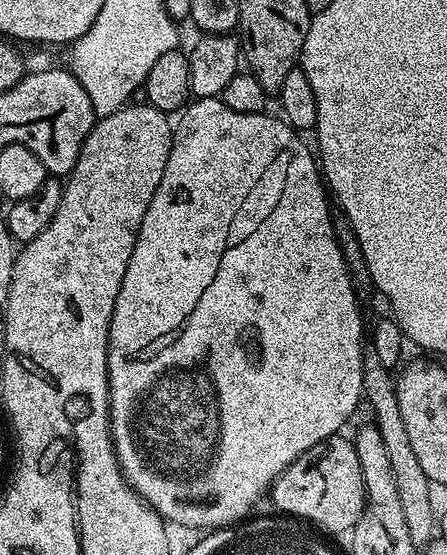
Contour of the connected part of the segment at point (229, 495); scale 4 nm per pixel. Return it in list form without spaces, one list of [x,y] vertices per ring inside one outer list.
[[[199,98],[199,99],[196,99],[196,100],[193,100],[193,101],[190,101],[190,102],[189,102],[189,103],[188,103],[188,105],[186,105],[186,106],[185,106],[185,107],[184,107],[184,110],[183,110],[183,113],[182,113],[182,114],[181,114],[181,115],[180,115],[180,117],[181,117],[181,116],[182,116],[182,118],[181,118],[181,123],[180,123],[180,122],[179,122],[179,121],[178,121],[178,122],[177,122],[177,123],[176,123],[176,126],[175,126],[175,129],[174,129],[174,132],[173,132],[173,143],[172,143],[172,144],[171,144],[171,152],[170,152],[170,153],[169,153],[169,155],[168,155],[168,156],[167,156],[167,168],[163,168],[163,180],[159,180],[159,188],[155,188],[155,196],[151,196],[151,204],[150,204],[150,205],[149,205],[149,207],[148,207],[148,208],[147,208],[147,216],[143,216],[143,224],[142,224],[142,225],[141,225],[141,227],[140,227],[140,228],[139,228],[139,232],[138,232],[138,233],[137,233],[137,239],[136,239],[136,240],[135,240],[135,248],[134,248],[134,249],[133,249],[133,251],[132,251],[132,252],[131,252],[131,260],[127,260],[127,272],[123,272],[123,284],[119,284],[119,296],[118,296],[118,297],[117,297],[117,299],[116,299],[116,300],[115,300],[115,312],[114,312],[114,313],[113,313],[113,316],[112,316],[112,318],[111,318],[111,328],[110,328],[110,329],[109,329],[109,349],[108,349],[108,351],[107,351],[107,357],[108,357],[108,360],[109,360],[109,430],[110,430],[110,432],[112,432],[112,434],[113,434],[113,451],[115,451],[115,453],[116,453],[116,454],[117,454],[117,462],[118,462],[118,463],[119,463],[119,464],[120,464],[120,465],[121,465],[121,471],[122,471],[122,472],[124,472],[124,474],[125,474],[125,478],[126,478],[126,480],[127,480],[127,481],[129,481],[129,487],[130,487],[130,488],[131,488],[131,489],[133,489],[133,491],[134,491],[134,492],[135,492],[135,493],[137,493],[137,494],[138,494],[138,495],[139,495],[139,496],[140,496],[140,497],[141,497],[141,498],[142,498],[142,499],[143,499],[143,500],[144,500],[144,501],[145,501],[145,503],[147,503],[147,505],[149,505],[149,507],[150,507],[150,508],[152,508],[152,510],[153,510],[153,511],[155,511],[155,512],[156,512],[156,513],[157,513],[157,514],[158,514],[158,516],[159,516],[159,517],[160,517],[160,518],[163,518],[163,519],[165,519],[165,521],[166,521],[166,523],[169,523],[169,524],[173,524],[173,522],[182,522],[182,524],[183,524],[183,525],[185,525],[185,526],[207,526],[207,527],[205,527],[205,528],[220,528],[220,527],[230,527],[230,526],[232,526],[232,525],[234,525],[234,524],[236,524],[236,523],[240,523],[240,522],[241,522],[241,521],[242,521],[242,520],[245,520],[245,519],[248,519],[248,518],[249,518],[249,517],[250,517],[250,515],[252,515],[252,514],[253,514],[253,513],[254,513],[254,511],[253,511],[253,512],[252,512],[252,510],[253,510],[253,505],[255,505],[255,504],[256,504],[256,502],[257,502],[257,501],[259,501],[259,500],[260,500],[260,498],[261,498],[261,497],[263,497],[263,496],[264,496],[264,494],[265,494],[265,497],[266,497],[266,495],[268,495],[268,494],[269,494],[269,493],[270,493],[270,490],[271,490],[271,487],[272,487],[272,485],[273,485],[273,481],[274,481],[274,480],[276,480],[276,478],[277,478],[277,477],[278,477],[278,476],[280,476],[280,474],[282,474],[282,472],[284,472],[284,470],[286,470],[286,469],[287,469],[287,467],[288,467],[288,466],[290,466],[290,465],[291,465],[291,464],[292,464],[292,463],[293,463],[293,462],[294,462],[294,460],[296,460],[296,459],[297,459],[297,458],[298,458],[298,457],[299,457],[299,456],[303,456],[303,452],[307,452],[307,451],[308,451],[308,450],[310,450],[310,449],[311,449],[311,448],[315,448],[315,444],[319,444],[319,443],[320,443],[320,442],[322,442],[322,441],[323,441],[323,440],[327,440],[327,439],[328,439],[328,438],[330,438],[330,437],[331,437],[331,435],[332,435],[332,434],[336,434],[336,433],[338,433],[338,432],[341,432],[341,431],[344,431],[344,429],[343,429],[343,428],[344,428],[344,426],[345,426],[345,421],[347,421],[347,420],[348,420],[348,418],[349,418],[349,417],[351,417],[351,416],[352,416],[352,414],[353,414],[353,413],[355,413],[355,412],[356,412],[356,410],[357,410],[357,405],[359,405],[359,404],[360,404],[360,405],[362,405],[362,402],[363,402],[363,348],[364,348],[364,347],[365,347],[365,342],[364,342],[364,341],[363,341],[363,339],[364,339],[364,338],[365,338],[365,337],[366,337],[366,334],[367,334],[367,326],[366,326],[366,330],[365,330],[365,326],[364,326],[364,324],[363,324],[363,323],[361,323],[361,306],[360,306],[360,304],[359,304],[359,303],[357,303],[357,301],[359,301],[359,295],[358,295],[358,292],[357,292],[357,290],[356,290],[356,289],[355,289],[355,287],[354,287],[354,286],[353,286],[353,281],[352,281],[352,280],[351,280],[351,276],[350,276],[350,275],[349,275],[349,269],[348,269],[348,268],[347,268],[347,264],[346,264],[346,263],[345,263],[345,257],[344,257],[344,256],[343,256],[343,252],[342,252],[342,251],[341,251],[341,249],[340,249],[340,248],[339,248],[339,244],[338,244],[338,243],[337,243],[337,237],[336,237],[336,236],[335,236],[335,232],[334,232],[334,231],[333,231],[333,219],[334,219],[334,215],[333,215],[333,214],[332,214],[332,213],[330,213],[330,214],[329,214],[329,202],[330,202],[330,206],[331,206],[331,198],[330,198],[330,195],[329,195],[329,194],[328,194],[328,193],[327,193],[327,187],[326,187],[326,185],[325,185],[325,183],[324,183],[324,181],[323,181],[323,175],[322,175],[322,173],[321,173],[321,171],[320,171],[320,169],[319,169],[319,162],[318,162],[318,159],[317,159],[317,158],[316,158],[316,157],[315,157],[315,154],[314,154],[314,151],[313,151],[313,150],[312,150],[312,149],[310,149],[310,150],[311,150],[311,151],[309,151],[309,150],[308,150],[308,148],[307,148],[307,147],[305,147],[305,146],[304,146],[304,144],[303,144],[303,143],[301,143],[301,138],[302,138],[302,135],[301,135],[301,134],[300,134],[300,133],[298,133],[298,131],[296,131],[296,130],[294,130],[294,129],[293,129],[293,127],[292,127],[292,126],[290,126],[290,125],[289,125],[289,123],[288,123],[288,122],[286,122],[286,121],[284,121],[284,120],[282,120],[282,119],[281,119],[281,118],[280,118],[280,117],[277,117],[277,118],[278,118],[278,119],[277,119],[277,118],[272,118],[272,116],[271,116],[271,114],[272,114],[272,113],[269,113],[269,112],[266,112],[266,113],[264,113],[264,114],[248,114],[248,113],[247,113],[247,112],[234,112],[234,111],[233,111],[233,109],[232,109],[232,108],[227,108],[227,104],[223,104],[223,103],[222,103],[222,102],[221,102],[221,100],[220,100],[220,98]]]

